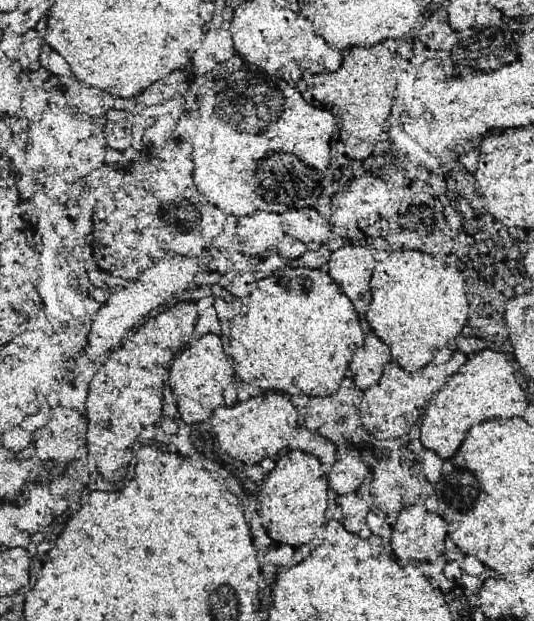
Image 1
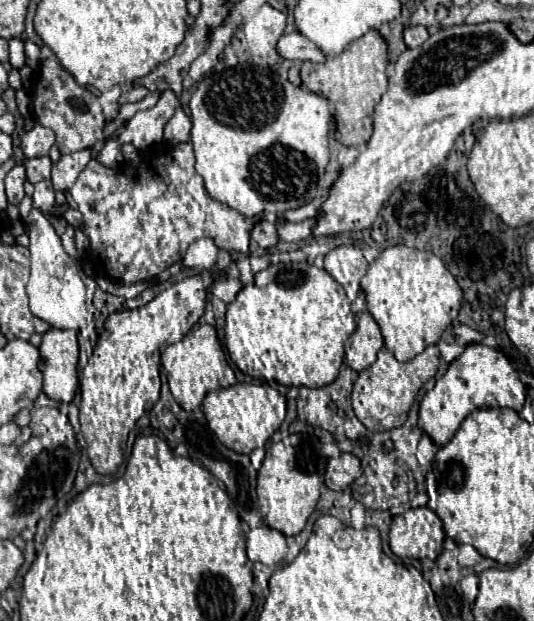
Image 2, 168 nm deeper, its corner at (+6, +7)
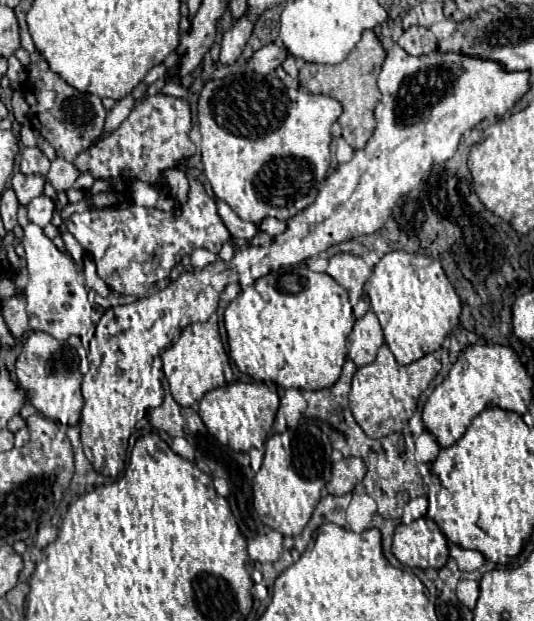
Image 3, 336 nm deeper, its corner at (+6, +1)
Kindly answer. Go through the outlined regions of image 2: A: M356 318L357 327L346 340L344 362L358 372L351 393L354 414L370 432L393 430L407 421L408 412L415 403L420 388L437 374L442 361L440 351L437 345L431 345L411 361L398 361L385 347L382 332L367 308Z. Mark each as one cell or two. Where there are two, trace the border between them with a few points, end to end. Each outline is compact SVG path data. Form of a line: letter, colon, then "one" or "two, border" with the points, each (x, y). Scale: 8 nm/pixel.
A: two, border (384, 345), (377, 353), (376, 358), (367, 367), (362, 368), (358, 372)

